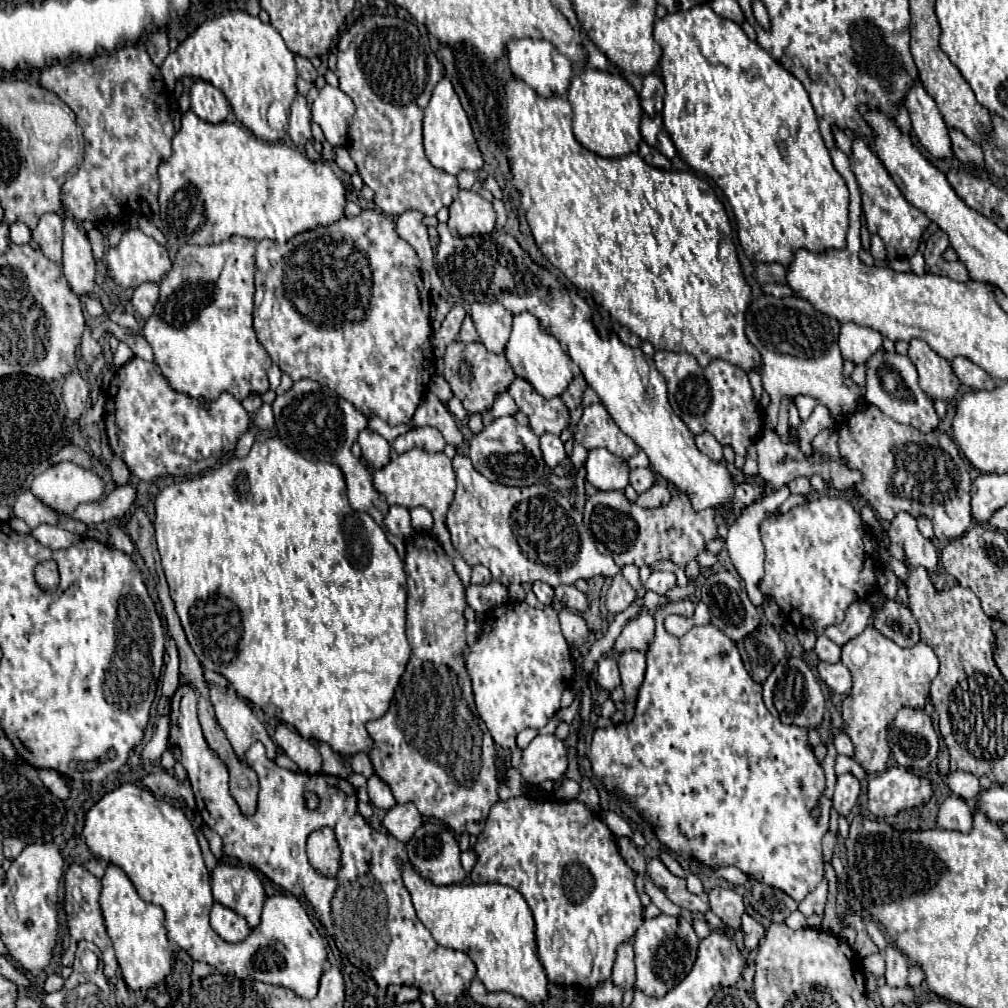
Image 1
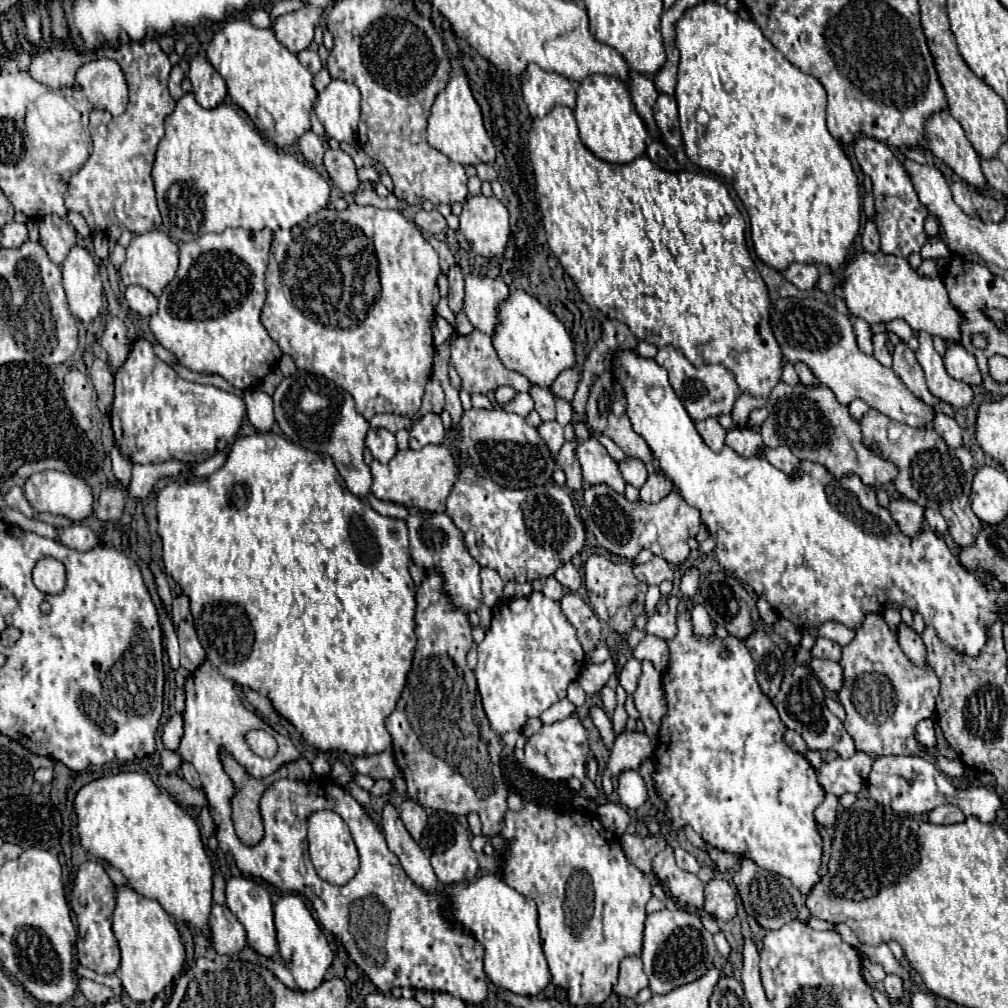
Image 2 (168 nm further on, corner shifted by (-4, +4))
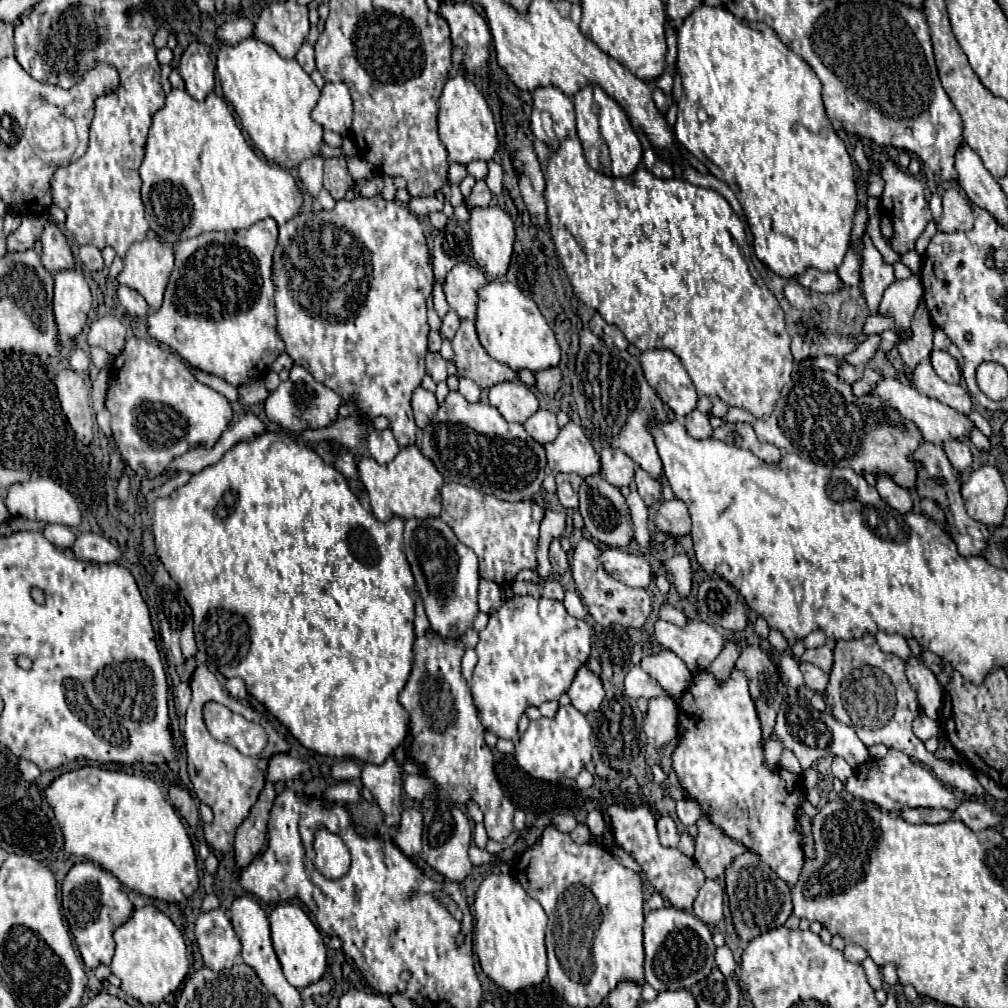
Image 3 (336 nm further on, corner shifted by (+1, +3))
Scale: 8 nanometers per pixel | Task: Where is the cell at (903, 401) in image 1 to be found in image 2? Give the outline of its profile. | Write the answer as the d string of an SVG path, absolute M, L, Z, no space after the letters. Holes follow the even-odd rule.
M935 409L935 423L933 423L933 427L935 427L935 431L939 433L939 437L945 439L945 443L947 443L949 447L953 447L953 449L963 447L961 429L959 429L959 425L955 423L955 419L951 419L951 417L947 417L945 413L941 413L941 411Z

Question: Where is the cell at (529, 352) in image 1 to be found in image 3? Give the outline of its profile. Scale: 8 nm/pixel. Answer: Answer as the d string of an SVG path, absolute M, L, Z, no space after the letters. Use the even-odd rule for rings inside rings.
M490 282L478 292L476 330L484 350L498 362L508 364L512 370L542 372L544 368L558 366L560 346L556 336L538 306L530 296L524 296L512 282Z

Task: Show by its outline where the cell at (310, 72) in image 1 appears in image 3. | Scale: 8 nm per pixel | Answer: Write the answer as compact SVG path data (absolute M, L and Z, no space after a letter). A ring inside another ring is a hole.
M304 42L302 48L300 48L298 54L296 54L296 60L298 60L298 64L304 68L304 72L312 74L312 70L316 68L316 64L314 64L314 48L312 48L308 42Z

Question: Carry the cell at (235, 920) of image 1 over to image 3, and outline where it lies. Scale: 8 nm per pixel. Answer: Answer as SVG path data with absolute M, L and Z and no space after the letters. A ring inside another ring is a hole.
M224 910L202 912L196 920L196 942L200 946L202 960L208 968L220 972L232 968L238 962L240 940L234 934L230 918Z

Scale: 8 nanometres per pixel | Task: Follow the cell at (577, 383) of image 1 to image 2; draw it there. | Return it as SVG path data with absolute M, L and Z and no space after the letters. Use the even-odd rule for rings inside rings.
M565 369L559 373L559 377L553 381L551 389L565 401L571 401L575 391L577 391L577 383L579 383L579 375L573 369Z

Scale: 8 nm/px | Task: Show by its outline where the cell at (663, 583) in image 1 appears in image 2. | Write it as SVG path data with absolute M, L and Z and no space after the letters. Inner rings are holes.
M653 557L651 561L647 561L643 565L633 563L633 575L641 583L647 583L647 585L659 585L665 579L673 581L673 571L669 569L669 563L661 557Z

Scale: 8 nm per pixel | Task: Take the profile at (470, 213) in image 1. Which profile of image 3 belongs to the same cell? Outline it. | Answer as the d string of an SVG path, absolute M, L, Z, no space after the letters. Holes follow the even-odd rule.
M500 206L470 208L468 236L478 266L488 276L502 276L512 258L512 218Z

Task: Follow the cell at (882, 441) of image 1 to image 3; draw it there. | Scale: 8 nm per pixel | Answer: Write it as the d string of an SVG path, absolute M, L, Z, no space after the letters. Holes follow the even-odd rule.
M920 442L916 452L912 452L912 462L916 464L916 494L920 498L936 500L936 504L940 504L940 508L944 508L946 522L948 522L948 528L950 528L948 532L952 534L952 540L956 542L956 548L958 548L960 556L978 556L978 554L982 554L990 532L988 532L988 528L984 524L972 520L966 514L964 500L962 500L962 494L960 494L960 486L962 486L960 472L956 472L956 468L952 468L952 464L950 464L948 456L944 454L944 450L940 446L936 446L936 444ZM974 530L980 530L982 540L976 540L972 536Z

